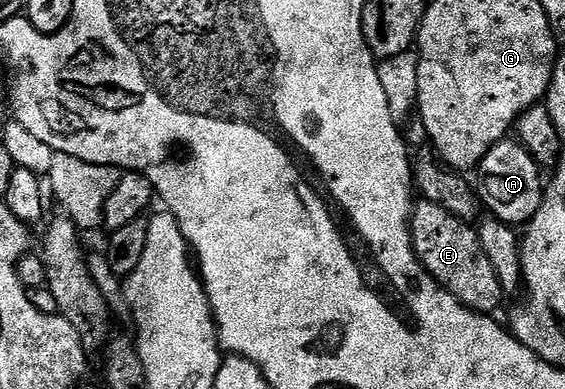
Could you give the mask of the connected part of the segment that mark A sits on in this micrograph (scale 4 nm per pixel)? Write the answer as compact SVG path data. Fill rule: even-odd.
M506 140L494 144L487 152L487 156L483 156L479 173L481 186L485 189L485 194L480 195L481 205L492 217L500 222L507 222L514 228L524 227L533 219L541 203L543 170L520 142Z

